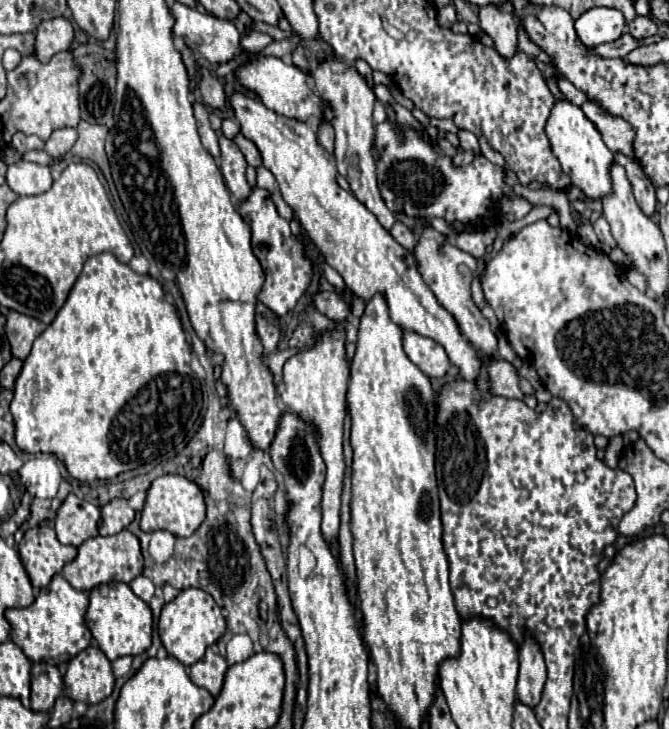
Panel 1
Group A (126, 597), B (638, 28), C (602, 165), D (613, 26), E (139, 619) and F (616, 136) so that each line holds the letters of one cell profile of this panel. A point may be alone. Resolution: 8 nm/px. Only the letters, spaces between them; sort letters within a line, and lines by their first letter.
A E
B
C
D
F

